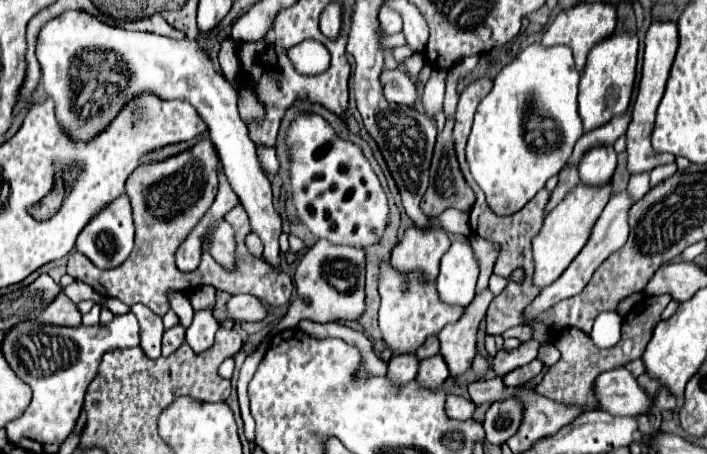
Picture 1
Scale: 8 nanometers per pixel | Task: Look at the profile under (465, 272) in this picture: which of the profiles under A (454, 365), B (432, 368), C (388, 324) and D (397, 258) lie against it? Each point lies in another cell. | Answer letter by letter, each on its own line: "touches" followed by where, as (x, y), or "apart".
A: touches (471, 301)
B: apart
C: touches (442, 299)
D: touches (440, 259)

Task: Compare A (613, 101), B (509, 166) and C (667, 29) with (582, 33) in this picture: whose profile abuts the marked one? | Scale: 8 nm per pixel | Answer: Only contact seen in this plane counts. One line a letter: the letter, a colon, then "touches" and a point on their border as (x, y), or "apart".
A: touches (592, 47)
B: touches (571, 52)
C: apart

